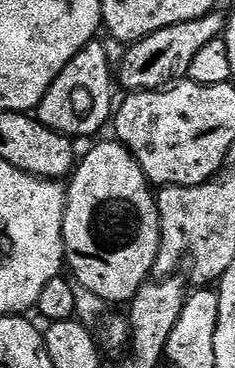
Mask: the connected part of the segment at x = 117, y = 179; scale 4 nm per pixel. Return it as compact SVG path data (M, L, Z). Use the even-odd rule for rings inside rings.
M117 139L110 140L93 146L84 157L82 154L81 160L70 174L71 185L66 186L63 251L66 268L69 273L71 269L70 276L80 286L83 284L93 296L100 297L103 301L129 303L152 276L161 243L161 223L159 208L155 202L156 194L151 182L141 171L137 159Z

